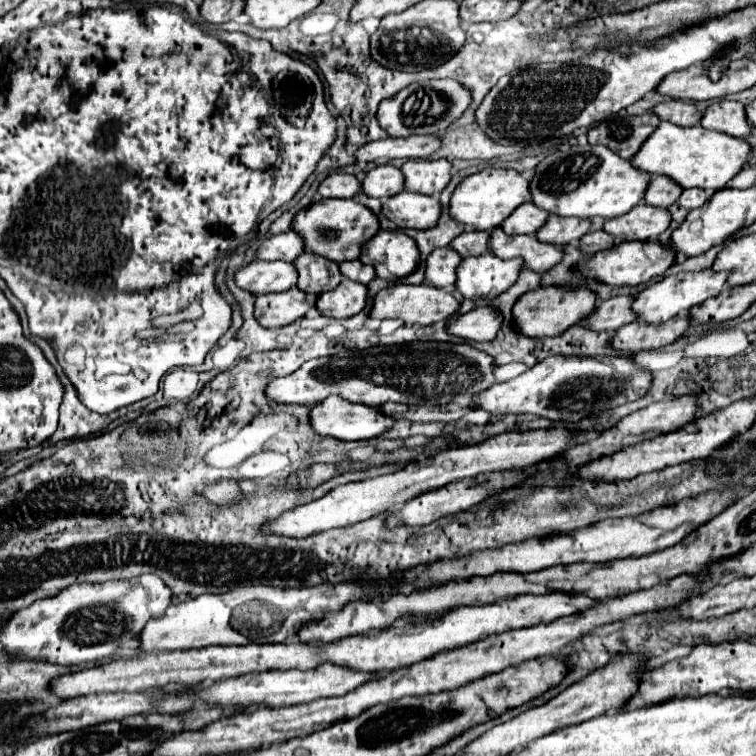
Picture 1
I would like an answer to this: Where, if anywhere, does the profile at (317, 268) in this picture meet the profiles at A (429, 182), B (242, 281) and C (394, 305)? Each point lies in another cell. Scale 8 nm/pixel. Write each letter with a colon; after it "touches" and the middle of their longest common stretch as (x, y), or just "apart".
A: apart
B: touches (297, 273)
C: apart

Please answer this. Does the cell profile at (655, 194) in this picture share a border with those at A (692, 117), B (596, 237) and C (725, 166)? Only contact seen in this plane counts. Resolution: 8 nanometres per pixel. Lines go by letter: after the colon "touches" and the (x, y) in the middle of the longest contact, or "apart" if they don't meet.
A: apart
B: apart
C: touches (671, 179)

